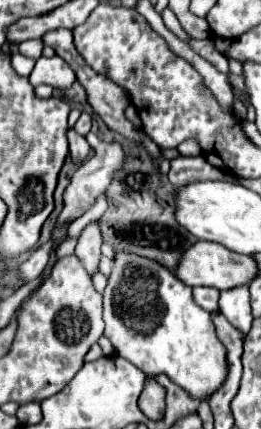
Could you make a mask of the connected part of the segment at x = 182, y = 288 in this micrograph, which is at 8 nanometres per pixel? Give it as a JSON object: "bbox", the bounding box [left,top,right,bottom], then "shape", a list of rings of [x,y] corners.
{"bbox":[104,253,228,401],"shape":[[[116,253],[112,275],[108,287],[104,291],[104,335],[114,345],[116,353],[138,369],[142,369],[148,377],[164,373],[172,383],[180,385],[192,399],[208,401],[226,381],[228,363],[226,363],[226,347],[220,343],[214,325],[210,321],[210,313],[200,309],[192,301],[192,289],[184,285],[170,269],[154,261],[146,261],[146,257],[132,257],[128,253]]]}

